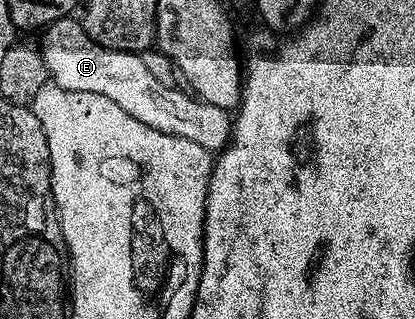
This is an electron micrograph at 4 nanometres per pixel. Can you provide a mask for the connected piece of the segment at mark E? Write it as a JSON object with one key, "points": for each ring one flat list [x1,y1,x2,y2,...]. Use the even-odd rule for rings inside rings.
{"points":[[66,17,44,28,45,35,39,42,41,59,52,82,65,91,98,93,108,97,115,105,130,113,148,128,194,141,197,145,217,153,228,146,232,135,232,116,221,106,203,102,188,92,175,89,172,84,161,82,140,61,139,54,117,51,90,39,81,21]]}

